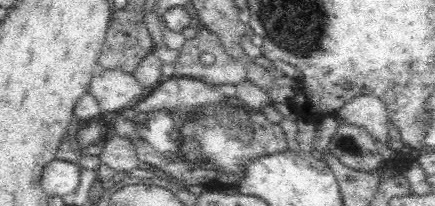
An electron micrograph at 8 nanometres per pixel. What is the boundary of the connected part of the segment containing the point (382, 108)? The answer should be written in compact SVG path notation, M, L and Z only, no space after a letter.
M361 94L348 101L336 112L336 120L365 128L372 138L382 143L389 141L388 106L372 94Z

